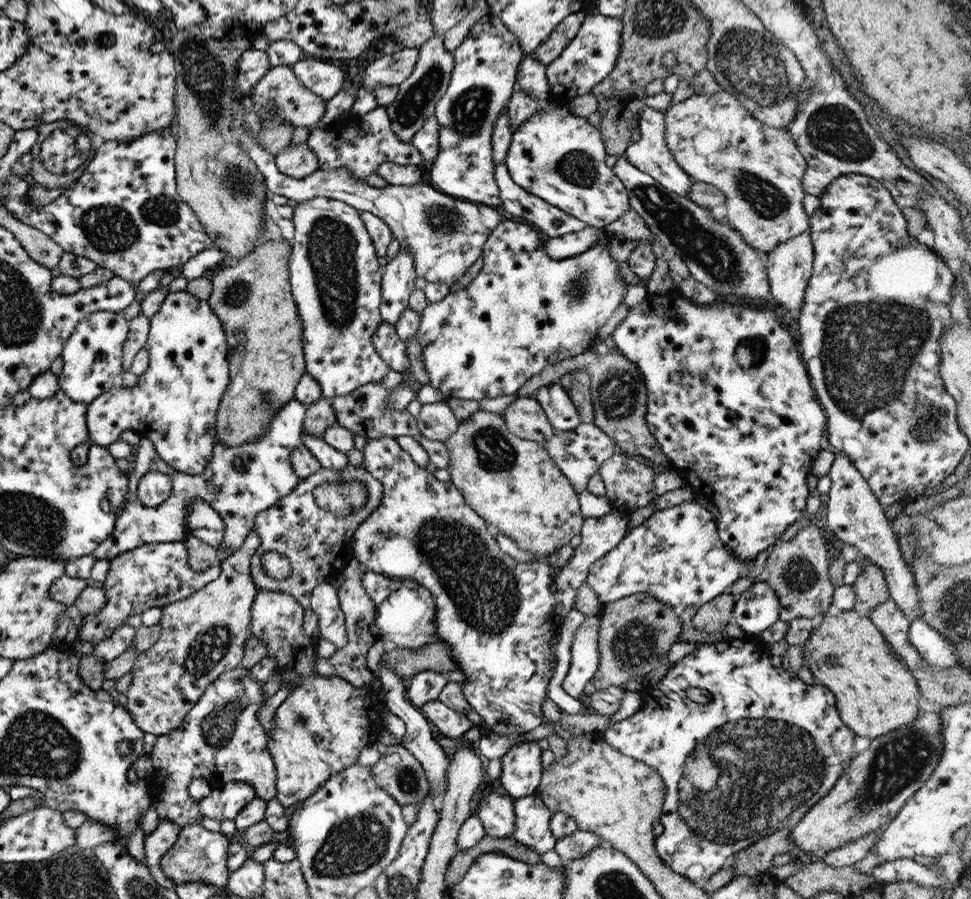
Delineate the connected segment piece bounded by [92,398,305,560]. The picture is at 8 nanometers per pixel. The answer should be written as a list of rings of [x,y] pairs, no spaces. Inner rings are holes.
[[[291,398],[273,413],[265,431],[257,439],[235,447],[221,445],[215,440],[209,461],[197,475],[186,475],[171,468],[156,455],[149,439],[140,438],[130,458],[130,469],[126,472],[128,481],[125,505],[115,520],[113,531],[93,549],[94,559],[112,560],[119,554],[147,544],[184,543],[191,536],[186,528],[186,517],[193,500],[207,504],[211,508],[210,516],[221,520],[224,534],[219,548],[237,551],[245,536],[252,531],[255,516],[290,494],[299,482],[291,468],[289,453],[291,448],[301,445],[304,410],[304,405]],[[145,473],[161,473],[170,478],[170,496],[158,506],[145,507],[137,501],[137,481]]]

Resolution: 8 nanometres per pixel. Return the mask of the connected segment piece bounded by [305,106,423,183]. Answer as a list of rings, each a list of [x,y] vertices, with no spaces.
[[[375,107],[365,115],[350,115],[340,122],[335,119],[327,130],[311,128],[305,140],[306,146],[316,157],[318,168],[329,170],[343,168],[353,177],[365,183],[365,177],[376,172],[383,163],[393,163],[400,166],[423,165],[418,151],[409,142],[401,142],[389,124],[386,107]]]

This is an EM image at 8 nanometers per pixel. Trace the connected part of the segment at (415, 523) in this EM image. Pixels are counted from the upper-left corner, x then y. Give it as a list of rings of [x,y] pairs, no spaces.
[[[379,435],[365,439],[362,454],[362,466],[365,467],[365,470],[373,478],[381,483],[382,500],[375,510],[353,532],[352,542],[350,543],[352,558],[358,561],[359,564],[362,564],[366,571],[382,574],[389,579],[411,580],[431,593],[433,602],[435,603],[435,620],[433,620],[433,624],[434,630],[436,630],[436,636],[449,648],[449,655],[457,661],[459,670],[465,675],[465,684],[461,687],[462,695],[472,710],[481,717],[481,722],[476,724],[480,735],[489,735],[492,732],[496,732],[499,736],[516,737],[523,732],[533,730],[533,728],[543,722],[541,703],[547,697],[545,687],[547,687],[547,681],[549,681],[549,677],[553,673],[553,667],[557,665],[555,664],[555,659],[557,659],[555,658],[555,648],[553,645],[551,647],[548,646],[549,640],[555,634],[559,634],[559,628],[563,622],[563,618],[573,608],[576,590],[583,582],[586,582],[588,569],[591,567],[591,564],[601,558],[607,551],[611,550],[611,548],[614,548],[624,538],[629,514],[614,510],[609,515],[601,516],[601,519],[584,518],[579,532],[581,543],[573,550],[571,560],[562,569],[556,569],[551,559],[541,563],[518,564],[501,552],[494,538],[487,532],[485,522],[464,502],[460,491],[450,481],[441,482],[437,480],[433,474],[425,470],[423,465],[416,463],[407,452],[401,450],[395,438],[387,435]]]

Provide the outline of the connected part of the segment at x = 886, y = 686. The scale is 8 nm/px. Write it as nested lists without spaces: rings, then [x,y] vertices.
[[[833,610],[814,624],[801,652],[814,681],[827,686],[835,696],[835,708],[843,724],[857,736],[870,739],[913,724],[922,699],[913,675],[876,629],[868,617],[853,610]]]

